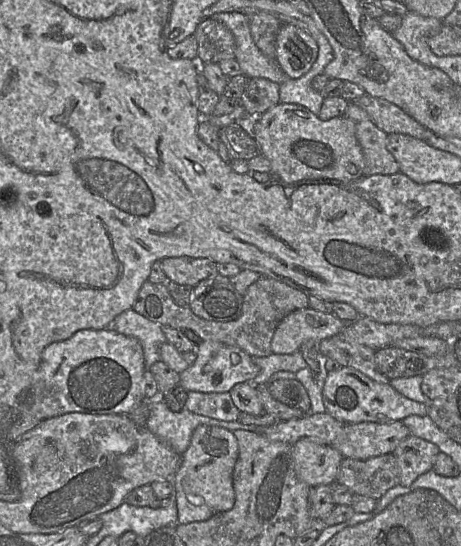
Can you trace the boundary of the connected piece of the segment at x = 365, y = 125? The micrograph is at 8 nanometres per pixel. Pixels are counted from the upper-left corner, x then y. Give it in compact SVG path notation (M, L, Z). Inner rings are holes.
M349 101L343 116L355 123L356 137L364 157L363 176L397 173L399 165L386 145L388 134L379 129L354 101Z

